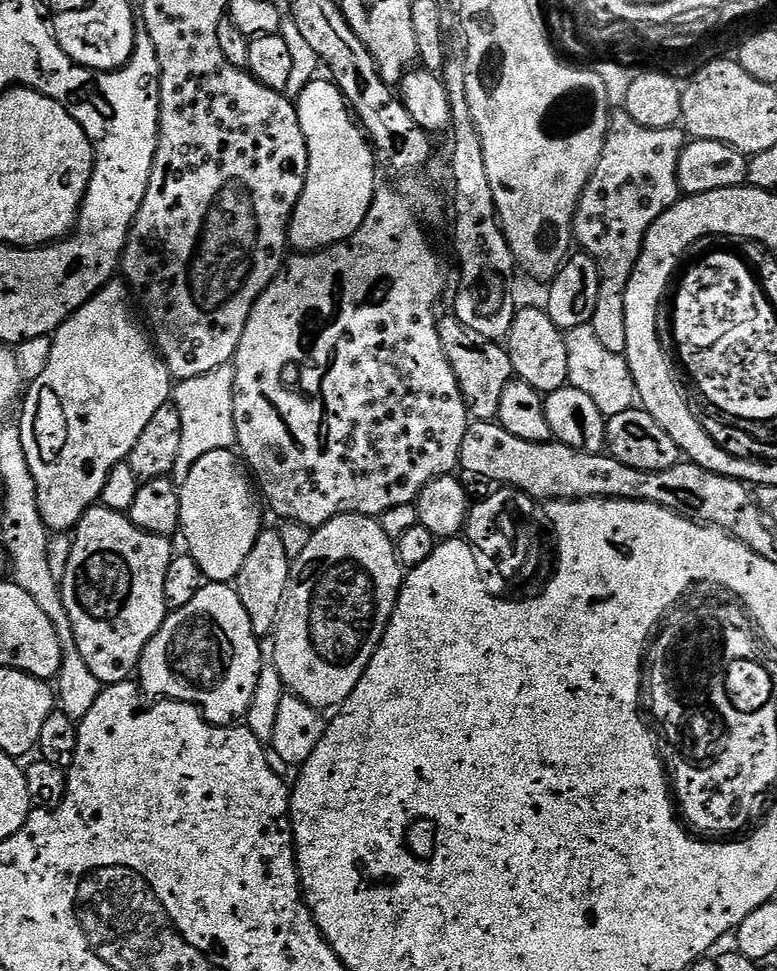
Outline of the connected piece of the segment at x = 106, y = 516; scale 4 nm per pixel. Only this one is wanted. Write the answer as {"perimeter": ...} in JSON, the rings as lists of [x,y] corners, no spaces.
{"perimeter":[[[103,506],[89,508],[87,514],[76,525],[74,535],[76,535],[76,541],[73,542],[72,553],[68,556],[68,569],[62,572],[62,591],[64,593],[64,605],[72,623],[72,633],[76,639],[76,649],[82,654],[86,666],[90,666],[90,672],[94,674],[94,678],[100,680],[101,685],[107,686],[131,681],[134,673],[140,667],[140,659],[146,650],[146,646],[154,638],[154,634],[158,634],[158,630],[163,626],[164,619],[170,611],[164,591],[166,590],[166,570],[170,570],[170,562],[174,555],[173,541],[167,536],[159,536],[153,532],[142,530],[138,526],[134,526],[134,522],[127,514],[115,512]]]}

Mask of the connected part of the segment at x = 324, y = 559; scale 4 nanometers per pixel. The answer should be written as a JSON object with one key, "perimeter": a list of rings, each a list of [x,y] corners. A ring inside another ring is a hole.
{"perimeter":[[[336,516],[313,531],[306,550],[295,557],[292,565],[290,595],[285,599],[284,611],[274,629],[276,645],[272,656],[270,652],[270,660],[276,663],[277,674],[288,687],[285,689],[315,708],[339,709],[347,702],[384,640],[384,632],[396,609],[406,572],[396,554],[393,537],[388,537],[380,523],[370,516]]]}

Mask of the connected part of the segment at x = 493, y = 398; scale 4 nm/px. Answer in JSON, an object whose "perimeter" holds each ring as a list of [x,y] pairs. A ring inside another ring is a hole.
{"perimeter":[[[454,314],[441,315],[438,323],[444,353],[454,370],[456,380],[460,383],[469,417],[475,421],[493,421],[499,415],[505,386],[515,375],[507,349],[501,343],[486,338],[484,334],[470,330]]]}

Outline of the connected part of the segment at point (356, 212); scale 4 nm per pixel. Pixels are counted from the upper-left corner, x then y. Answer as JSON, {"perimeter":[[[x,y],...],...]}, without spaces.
{"perimeter":[[[331,79],[312,80],[295,101],[296,113],[308,143],[308,173],[292,223],[288,242],[300,254],[318,252],[342,244],[364,227],[372,201],[376,199],[377,153],[363,127],[348,107],[339,86]]]}

